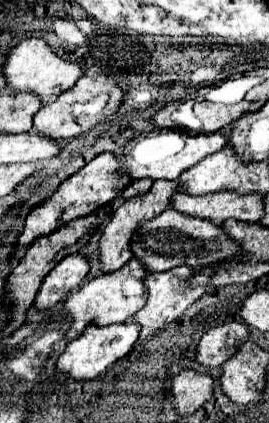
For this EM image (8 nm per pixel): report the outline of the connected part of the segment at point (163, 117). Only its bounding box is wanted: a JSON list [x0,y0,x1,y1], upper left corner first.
[153,101,185,127]

